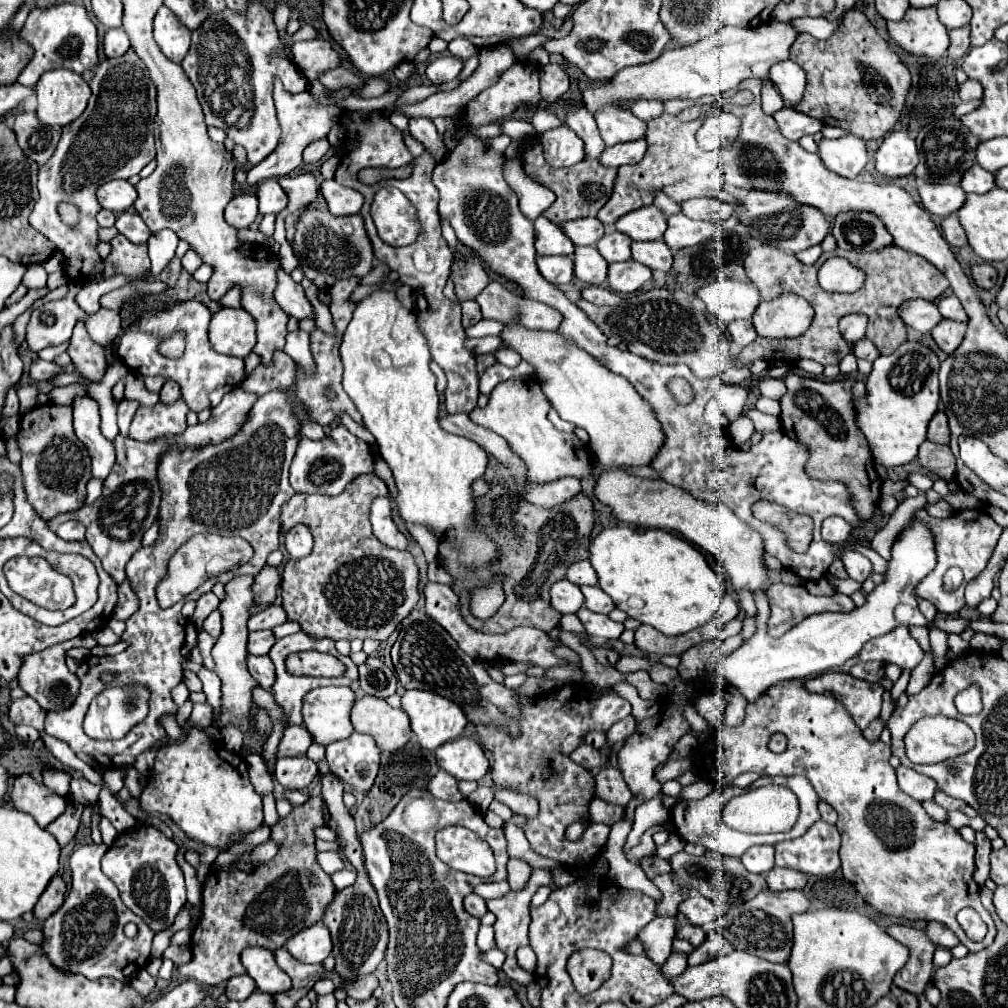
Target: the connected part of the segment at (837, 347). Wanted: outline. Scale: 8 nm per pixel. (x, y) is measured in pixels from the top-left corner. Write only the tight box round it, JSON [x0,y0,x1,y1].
[734,245,948,367]

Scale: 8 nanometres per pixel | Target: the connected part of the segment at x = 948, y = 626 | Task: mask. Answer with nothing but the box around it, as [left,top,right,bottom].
[928,617,970,634]

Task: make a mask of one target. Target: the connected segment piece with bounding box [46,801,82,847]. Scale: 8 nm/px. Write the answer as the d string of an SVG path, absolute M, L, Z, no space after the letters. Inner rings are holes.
M72 801L72 803L68 805L68 809L46 827L46 831L48 831L50 835L54 835L54 839L58 841L60 847L64 847L70 839L74 839L74 835L76 835L76 831L78 831L80 815L82 815L82 807L78 807L78 803Z

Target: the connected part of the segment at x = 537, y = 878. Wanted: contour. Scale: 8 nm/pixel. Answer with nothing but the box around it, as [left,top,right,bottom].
[488,869,557,985]

